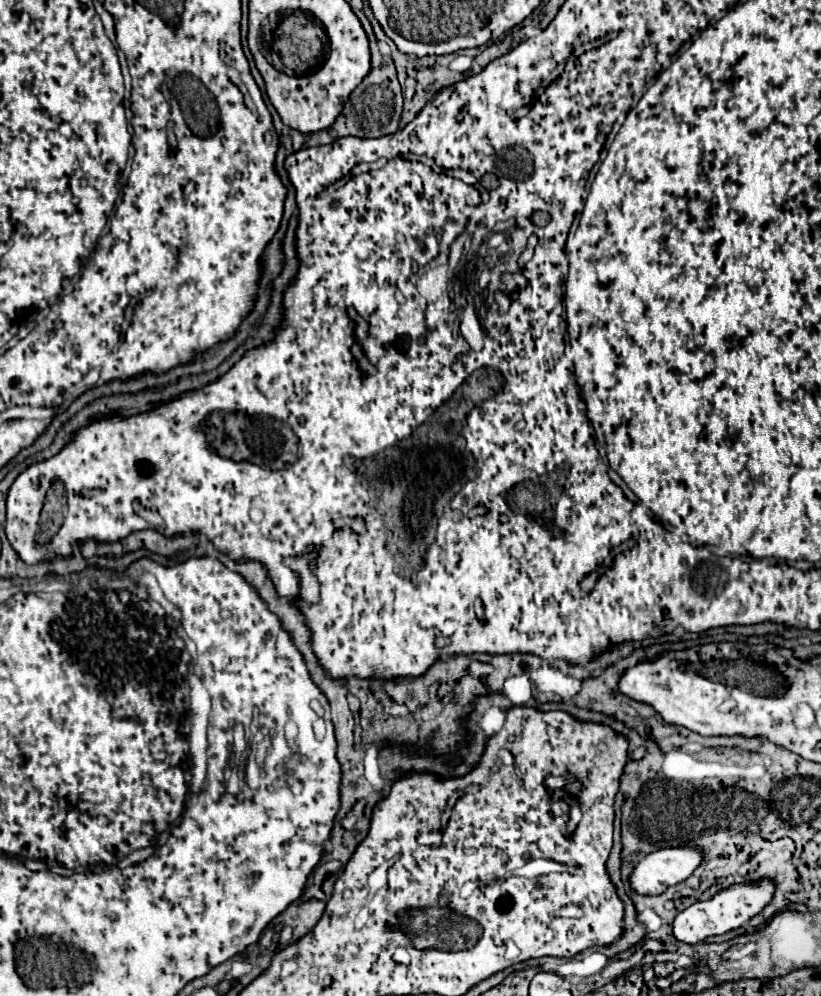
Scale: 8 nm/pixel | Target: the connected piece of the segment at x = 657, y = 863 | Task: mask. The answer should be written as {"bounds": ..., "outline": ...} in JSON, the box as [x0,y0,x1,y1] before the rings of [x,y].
{"bounds":[630,848,698,894],"outline":[[[662,848],[636,864],[630,874],[630,888],[636,894],[662,894],[670,884],[688,878],[698,864],[698,848]]]}

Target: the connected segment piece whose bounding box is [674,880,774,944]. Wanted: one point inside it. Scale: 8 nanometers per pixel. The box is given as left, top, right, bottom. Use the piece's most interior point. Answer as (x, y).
(729, 909)

